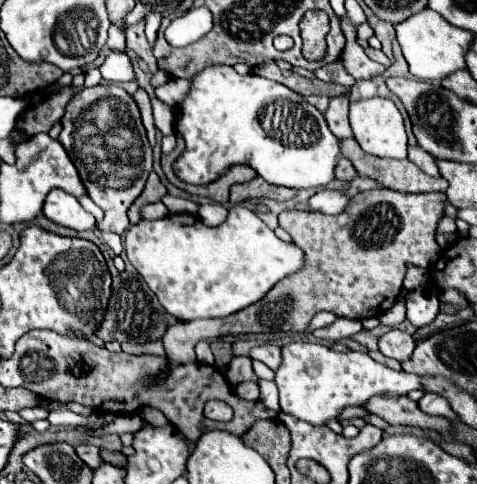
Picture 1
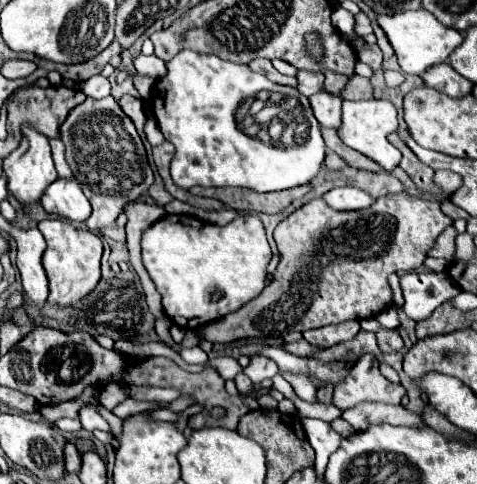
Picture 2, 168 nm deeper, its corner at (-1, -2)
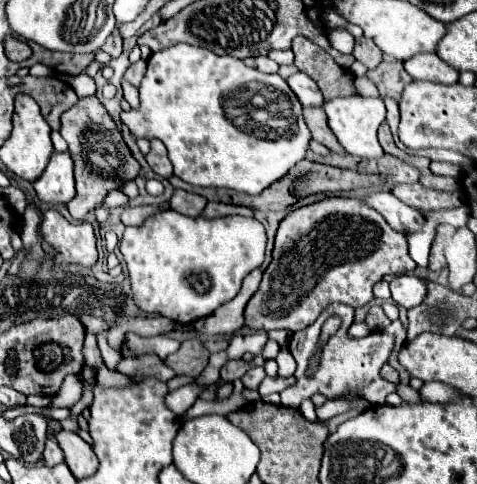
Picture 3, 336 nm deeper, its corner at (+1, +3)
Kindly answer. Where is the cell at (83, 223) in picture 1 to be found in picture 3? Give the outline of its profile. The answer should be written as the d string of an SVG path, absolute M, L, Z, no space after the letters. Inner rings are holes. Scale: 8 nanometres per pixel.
M53 152L45 172L33 184L41 202L45 204L67 204L75 194L75 178L73 178L73 160L69 152L59 154Z

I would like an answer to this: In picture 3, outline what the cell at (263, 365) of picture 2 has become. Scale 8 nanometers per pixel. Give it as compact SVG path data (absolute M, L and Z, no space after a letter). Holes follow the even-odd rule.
M253 366L253 368L241 378L241 382L245 384L245 388L257 390L259 384L261 384L261 380L263 380L265 376L267 376L267 374L265 374L265 368L263 368L263 366Z

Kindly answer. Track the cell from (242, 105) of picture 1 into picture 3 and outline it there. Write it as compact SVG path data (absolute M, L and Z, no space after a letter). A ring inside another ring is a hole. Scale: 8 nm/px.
M175 44L171 48L155 52L147 60L147 74L141 82L139 98L141 108L121 112L121 122L129 126L135 138L159 138L169 150L169 160L173 164L175 176L195 186L223 186L247 194L259 194L273 182L281 180L299 160L305 158L309 150L311 134L303 118L303 106L289 88L289 84L279 74L261 74L259 70L245 66L243 60L233 56L219 56L211 50L191 44ZM255 86L259 86L261 92L275 90L275 100L269 102L265 108L245 106L247 110L239 110L239 114L233 116L229 100L237 98L243 102L245 98L239 98L239 90L247 88L249 98L253 96Z

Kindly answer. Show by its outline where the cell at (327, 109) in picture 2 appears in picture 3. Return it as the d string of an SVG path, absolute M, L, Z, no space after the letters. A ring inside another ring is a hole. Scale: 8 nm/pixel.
M297 72L287 82L303 106L323 106L325 104L321 90L317 90L317 84L307 74Z

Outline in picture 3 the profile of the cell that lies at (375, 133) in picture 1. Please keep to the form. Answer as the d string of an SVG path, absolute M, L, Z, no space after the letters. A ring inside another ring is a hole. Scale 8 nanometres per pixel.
M355 94L355 96L347 96L347 98L333 98L323 104L323 110L327 112L329 128L335 132L337 140L349 154L361 156L361 158L381 158L381 154L385 154L377 140L377 128L385 120L385 114L387 114L385 102L381 96L363 98L363 96Z

